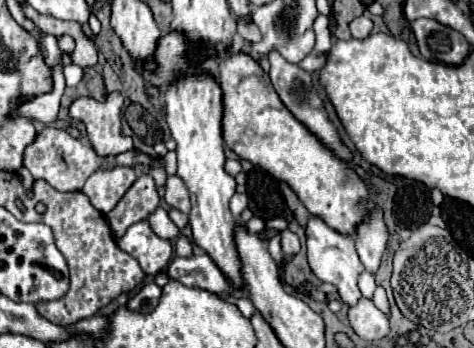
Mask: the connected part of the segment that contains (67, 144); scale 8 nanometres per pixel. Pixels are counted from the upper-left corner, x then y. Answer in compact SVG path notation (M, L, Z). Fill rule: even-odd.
M44 129L38 133L36 141L26 147L24 151L24 167L34 175L34 179L44 179L48 181L54 189L58 191L80 191L84 181L96 171L96 169L106 169L114 167L114 163L126 163L126 165L138 165L138 163L150 163L150 165L162 165L162 161L154 161L148 155L134 151L128 151L126 155L118 155L114 159L102 159L100 155L94 153L90 145L84 145L82 141L74 139L66 131L60 129Z

